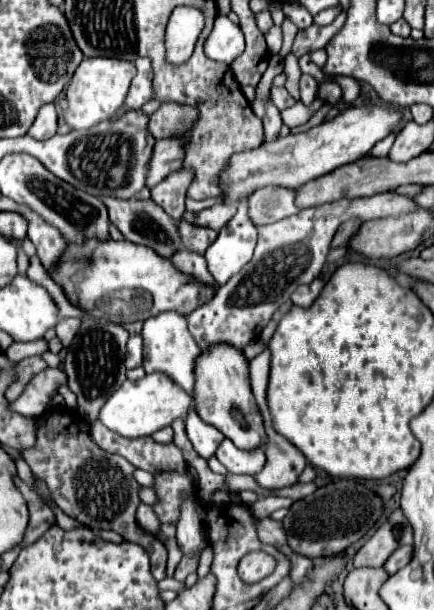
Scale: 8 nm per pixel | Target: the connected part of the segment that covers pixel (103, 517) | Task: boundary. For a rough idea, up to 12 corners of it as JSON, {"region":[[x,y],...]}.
{"region":[[67,407],[37,421],[23,453],[53,501],[91,529],[149,553],[167,549],[135,521],[135,467],[79,431]]}

